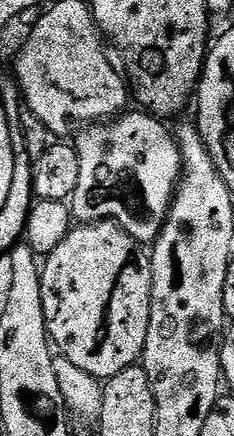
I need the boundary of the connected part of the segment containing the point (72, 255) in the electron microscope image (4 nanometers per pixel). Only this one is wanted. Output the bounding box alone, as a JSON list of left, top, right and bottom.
[41,220,151,380]

